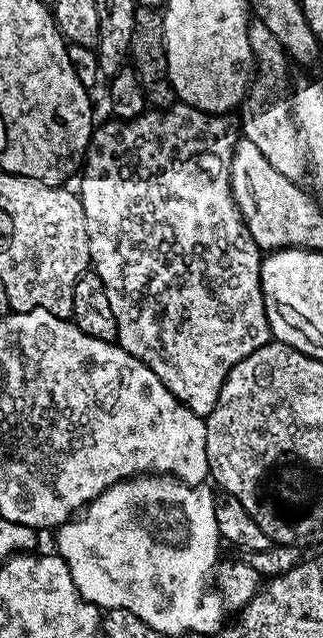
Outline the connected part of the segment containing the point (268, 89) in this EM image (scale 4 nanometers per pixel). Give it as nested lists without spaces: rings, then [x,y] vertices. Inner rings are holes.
[[[253,20],[249,24],[249,43],[253,53],[255,73],[249,83],[249,89],[239,107],[239,130],[244,138],[251,140],[267,160],[283,176],[301,180],[307,174],[307,155],[305,146],[297,131],[297,122],[293,119],[293,103],[291,101],[291,85],[289,86],[289,66],[291,59],[285,49],[275,40],[271,28],[267,24]]]

